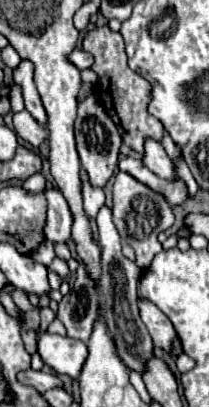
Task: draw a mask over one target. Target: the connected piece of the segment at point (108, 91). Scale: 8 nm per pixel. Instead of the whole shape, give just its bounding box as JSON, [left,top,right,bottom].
[82,25,164,153]

